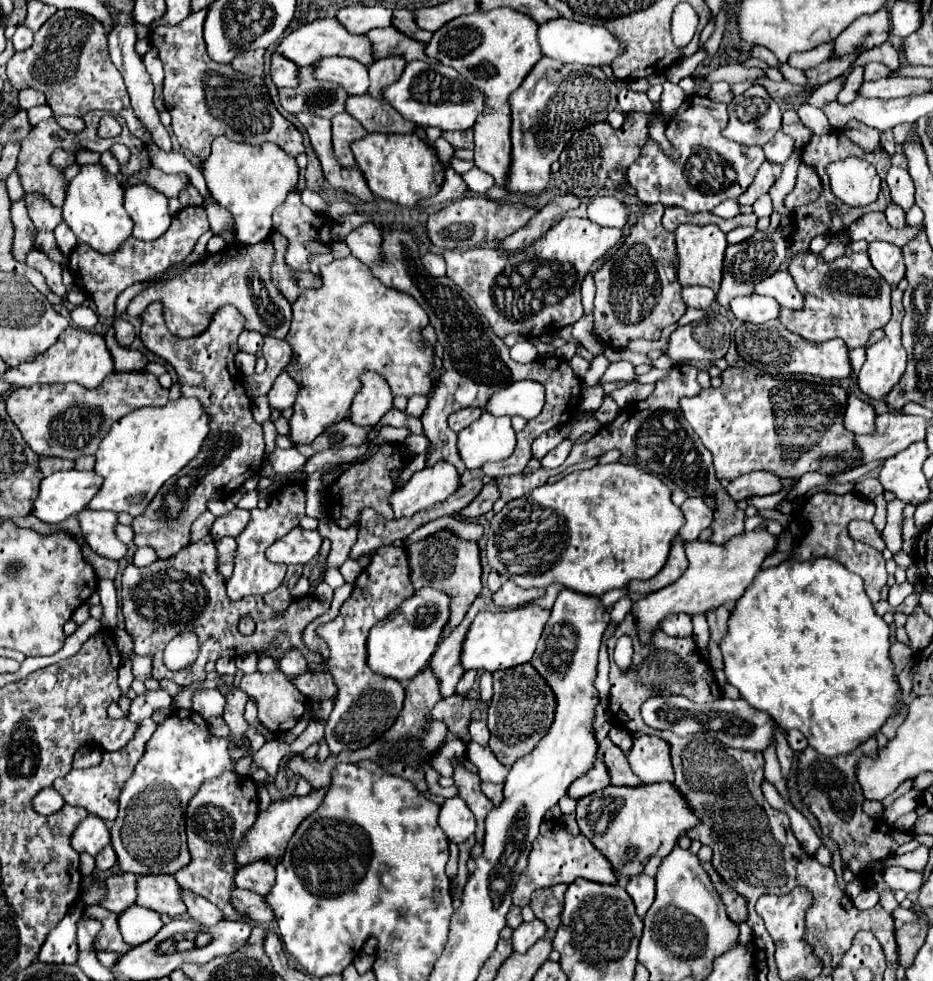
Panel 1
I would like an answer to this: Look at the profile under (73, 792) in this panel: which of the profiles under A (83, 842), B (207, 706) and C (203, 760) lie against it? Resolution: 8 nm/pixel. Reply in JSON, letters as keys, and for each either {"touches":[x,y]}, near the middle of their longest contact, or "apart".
{"A":{"touches":[99,818]},"B":"apart","C":{"touches":[131,775]}}

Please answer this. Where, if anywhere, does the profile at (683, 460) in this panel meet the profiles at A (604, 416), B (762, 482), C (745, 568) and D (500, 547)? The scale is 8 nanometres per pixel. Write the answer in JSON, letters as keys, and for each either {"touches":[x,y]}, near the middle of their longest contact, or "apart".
{"A":{"touches":[610,423]},"B":{"touches":[729,495]},"C":{"touches":[727,539]},"D":{"touches":[519,497]}}

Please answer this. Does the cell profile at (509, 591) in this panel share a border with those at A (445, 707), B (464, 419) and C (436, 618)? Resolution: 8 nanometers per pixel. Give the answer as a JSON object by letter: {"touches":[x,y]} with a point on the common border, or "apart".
{"A":"apart","B":"apart","C":"apart"}

